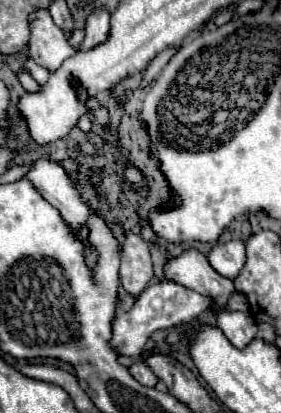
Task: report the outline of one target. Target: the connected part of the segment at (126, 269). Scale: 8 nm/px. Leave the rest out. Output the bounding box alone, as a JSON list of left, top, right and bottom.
[120,230,152,294]

